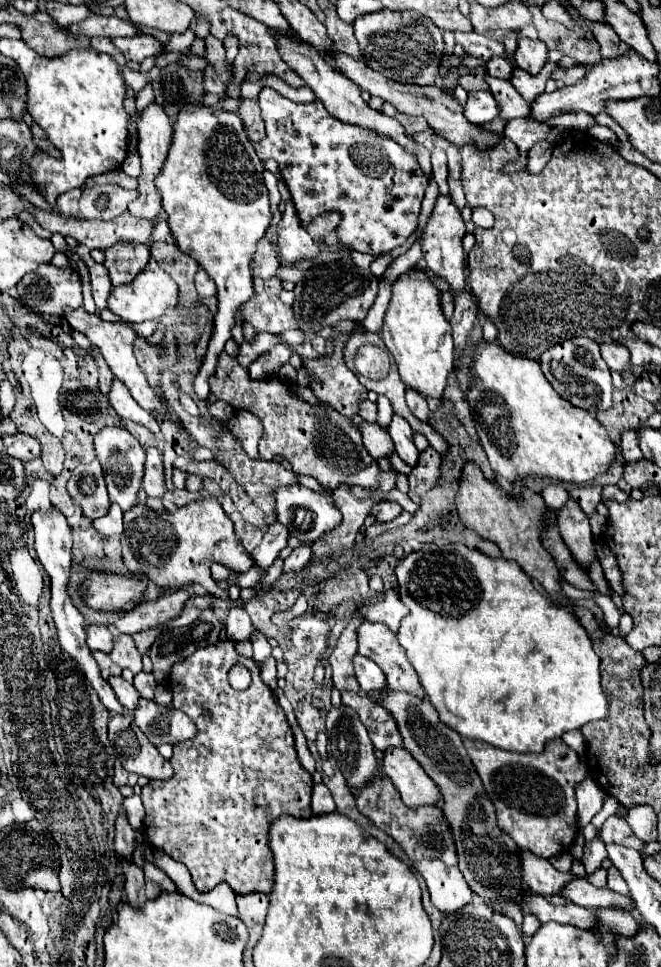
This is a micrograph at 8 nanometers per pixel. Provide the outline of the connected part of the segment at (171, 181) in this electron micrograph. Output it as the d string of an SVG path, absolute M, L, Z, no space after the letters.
M186 105L178 117L172 135L172 145L168 149L168 157L156 177L156 189L162 195L162 209L168 213L168 225L170 231L178 243L178 247L194 257L200 267L214 279L218 287L218 311L216 311L216 329L208 345L206 359L200 367L204 369L214 369L216 367L216 353L224 349L224 343L232 337L232 317L234 311L248 301L254 295L254 281L252 281L252 271L250 271L250 261L252 255L256 253L258 241L264 237L272 213L268 205L268 189L264 185L264 165L258 159L248 133L242 125L242 119L236 113L224 111L220 107L204 107L204 105Z

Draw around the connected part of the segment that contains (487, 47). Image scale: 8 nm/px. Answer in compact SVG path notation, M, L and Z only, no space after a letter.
M454 33L454 35L456 35L456 41L462 43L462 47L468 55L480 57L484 61L488 61L492 57L504 57L512 67L518 67L514 55L506 55L504 43L488 39L484 35L476 35L476 33Z

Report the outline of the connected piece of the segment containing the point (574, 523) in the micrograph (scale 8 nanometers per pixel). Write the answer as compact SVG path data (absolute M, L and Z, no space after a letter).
M568 499L566 505L558 511L558 527L566 545L576 555L576 559L584 565L590 565L596 557L592 531L590 531L588 515L580 509L576 501Z

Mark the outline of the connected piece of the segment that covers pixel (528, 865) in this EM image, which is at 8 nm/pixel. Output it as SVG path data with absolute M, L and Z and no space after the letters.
M522 851L522 861L524 861L524 881L528 881L528 887L532 893L538 895L556 895L560 893L576 875L572 871L558 871L552 867L548 859L536 857L530 851Z

